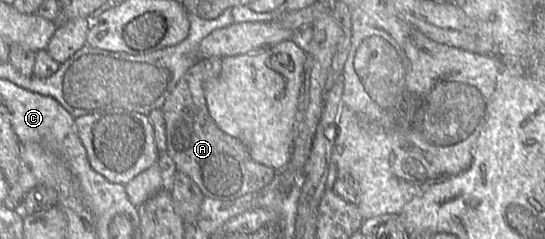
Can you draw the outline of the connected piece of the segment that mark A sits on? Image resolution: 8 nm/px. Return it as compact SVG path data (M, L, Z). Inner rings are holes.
M222 58L200 59L182 76L165 100L161 111L166 126L166 152L174 161L176 170L189 176L204 197L232 201L249 193L261 191L272 182L277 171L255 162L247 147L239 139L223 132L212 119L206 104L204 85L218 77L221 68Z

